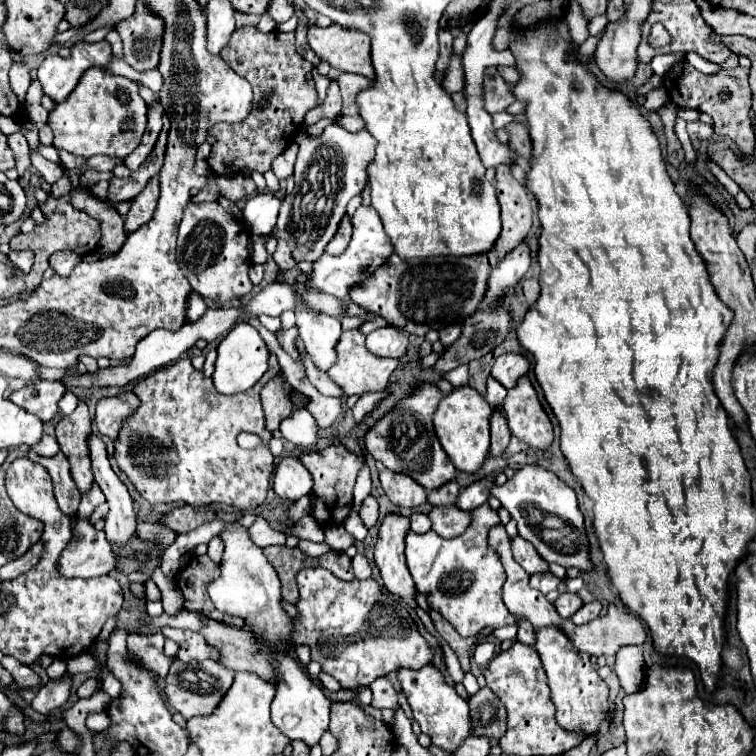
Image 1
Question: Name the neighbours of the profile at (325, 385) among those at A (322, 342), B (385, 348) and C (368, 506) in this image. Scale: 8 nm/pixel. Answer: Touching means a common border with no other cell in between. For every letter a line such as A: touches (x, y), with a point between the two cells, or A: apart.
A: touches (311, 362)
B: apart
C: apart

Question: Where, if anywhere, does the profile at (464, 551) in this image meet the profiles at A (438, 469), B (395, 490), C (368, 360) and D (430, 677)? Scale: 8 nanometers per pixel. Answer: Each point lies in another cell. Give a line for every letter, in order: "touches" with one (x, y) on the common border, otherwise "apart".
A: apart
B: apart
C: apart
D: apart

